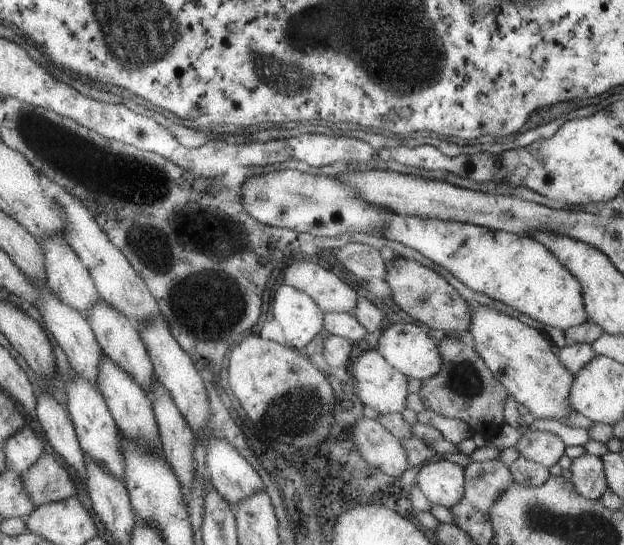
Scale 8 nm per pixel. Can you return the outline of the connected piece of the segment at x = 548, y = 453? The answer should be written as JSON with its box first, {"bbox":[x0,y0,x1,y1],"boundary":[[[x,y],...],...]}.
{"bbox":[513,427,565,468],"boundary":[[[527,427],[520,429],[520,437],[513,445],[518,449],[520,456],[528,461],[538,463],[545,468],[549,468],[564,453],[565,445],[558,435],[537,427]]]}

